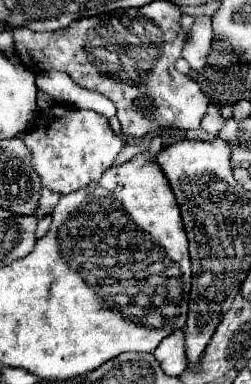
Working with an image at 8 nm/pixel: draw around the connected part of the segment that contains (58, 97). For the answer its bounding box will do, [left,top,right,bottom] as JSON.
[36,72,116,118]

